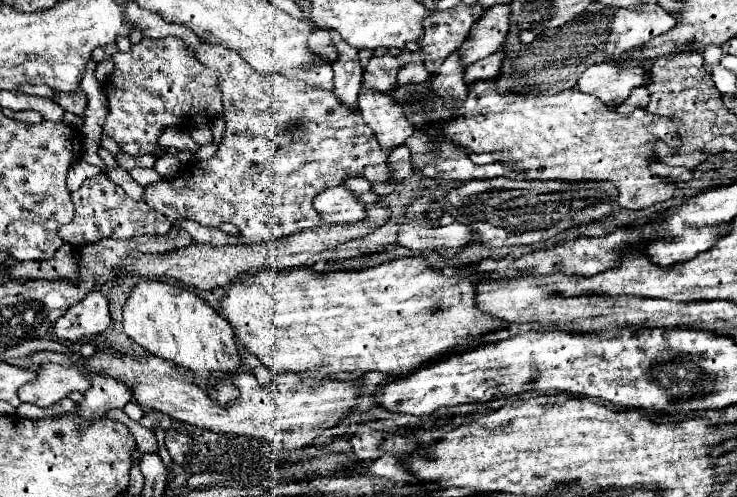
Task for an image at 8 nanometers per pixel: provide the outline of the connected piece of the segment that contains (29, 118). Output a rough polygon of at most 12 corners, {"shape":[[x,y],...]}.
{"shape":[[9,108],[3,114],[17,122],[39,124],[43,118],[37,112],[15,112]]}

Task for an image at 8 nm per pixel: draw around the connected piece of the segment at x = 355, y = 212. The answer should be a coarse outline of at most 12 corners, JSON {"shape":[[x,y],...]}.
{"shape":[[325,188],[313,208],[329,224],[365,218],[365,204],[345,188]]}

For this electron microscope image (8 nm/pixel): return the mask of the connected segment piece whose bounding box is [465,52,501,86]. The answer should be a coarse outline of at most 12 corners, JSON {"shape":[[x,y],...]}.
{"shape":[[501,52],[477,60],[465,70],[467,86],[491,80],[501,66]]}

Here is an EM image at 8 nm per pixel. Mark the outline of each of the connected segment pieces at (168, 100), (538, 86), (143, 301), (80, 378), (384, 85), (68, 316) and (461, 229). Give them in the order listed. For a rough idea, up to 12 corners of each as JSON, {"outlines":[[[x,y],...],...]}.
{"outlines":[[[179,38],[111,58],[103,132],[133,156],[221,114],[217,76]],[[599,8],[521,44],[511,20],[499,94],[555,94],[611,60]],[[143,280],[123,308],[125,334],[193,374],[227,406],[213,374],[241,366],[233,328],[193,292]],[[45,364],[17,396],[45,408],[73,390],[91,376],[77,366]],[[391,54],[373,56],[363,86],[389,92],[405,62]],[[89,292],[57,322],[61,340],[81,340],[107,330],[107,298]],[[463,222],[439,228],[407,224],[401,246],[455,256],[471,244]]]}

